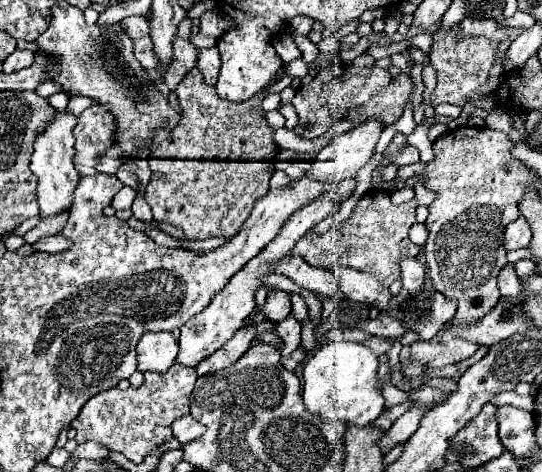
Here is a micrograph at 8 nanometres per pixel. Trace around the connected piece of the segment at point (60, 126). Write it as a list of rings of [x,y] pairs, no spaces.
[[[57,111],[55,117],[49,123],[45,123],[45,129],[35,139],[35,153],[31,157],[31,169],[33,169],[35,177],[39,179],[37,201],[39,201],[41,217],[57,215],[63,209],[71,207],[73,187],[77,185],[77,179],[79,179],[79,173],[75,171],[73,161],[71,161],[71,157],[75,155],[75,151],[73,151],[73,135],[71,135],[73,125],[77,125],[77,117],[73,113]]]

